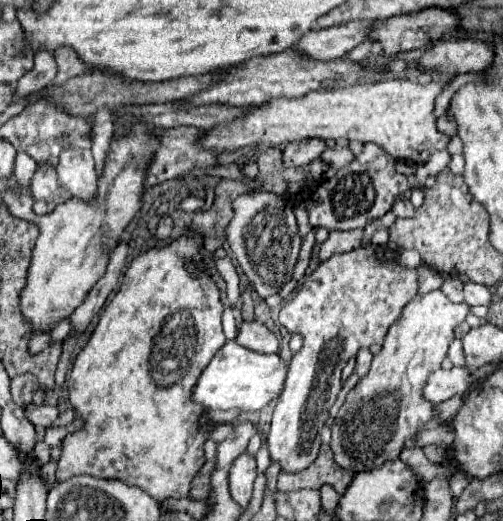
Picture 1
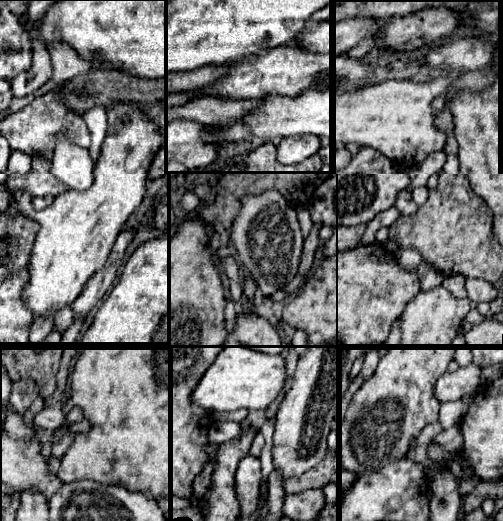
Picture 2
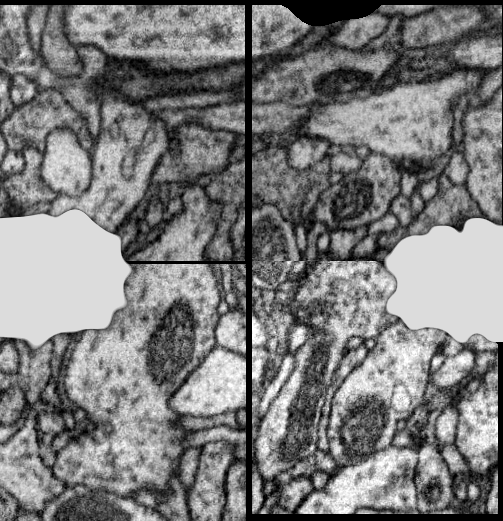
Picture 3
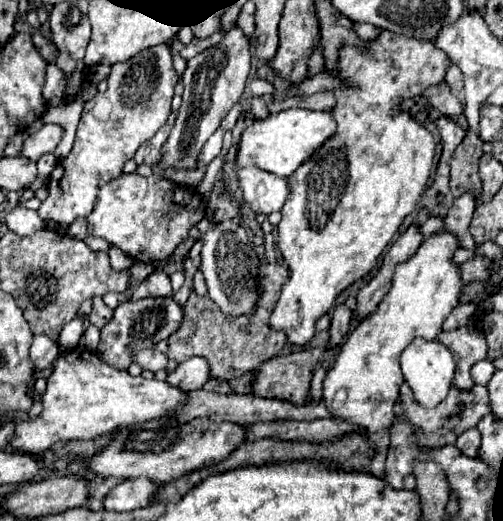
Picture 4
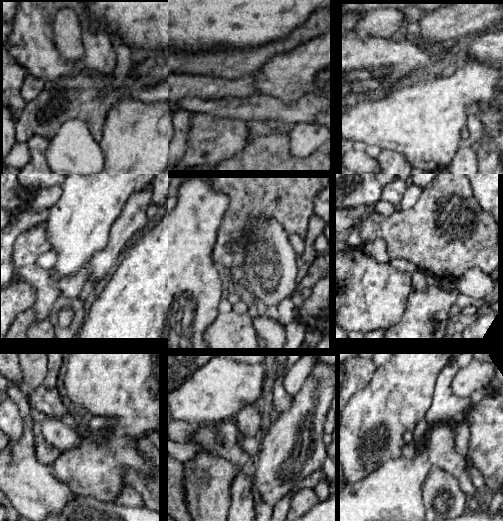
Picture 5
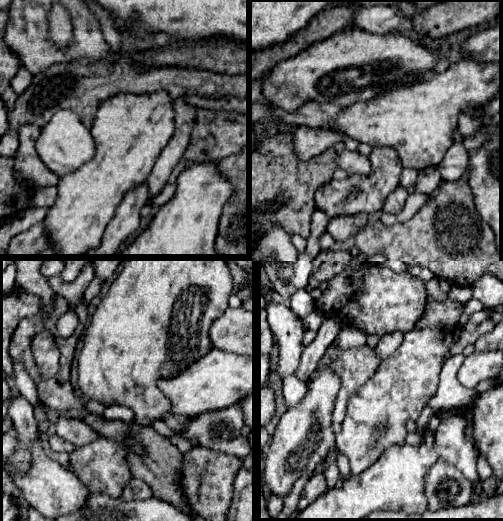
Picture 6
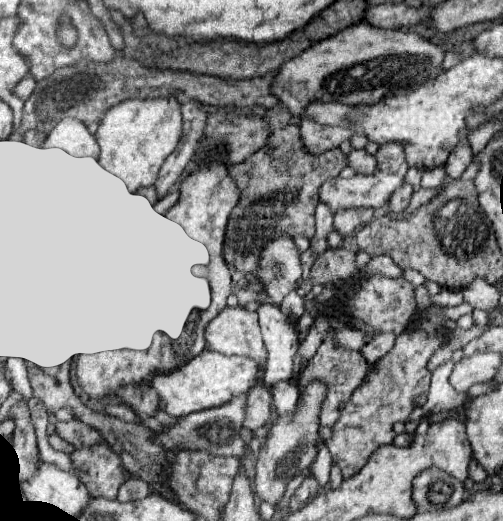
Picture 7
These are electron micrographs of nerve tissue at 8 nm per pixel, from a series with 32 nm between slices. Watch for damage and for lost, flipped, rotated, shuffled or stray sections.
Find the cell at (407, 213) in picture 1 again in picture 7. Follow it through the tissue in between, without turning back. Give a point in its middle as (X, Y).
(401, 200)

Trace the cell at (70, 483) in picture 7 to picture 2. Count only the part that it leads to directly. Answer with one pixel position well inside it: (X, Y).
(21, 464)

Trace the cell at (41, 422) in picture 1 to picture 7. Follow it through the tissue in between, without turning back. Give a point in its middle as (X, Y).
(79, 434)

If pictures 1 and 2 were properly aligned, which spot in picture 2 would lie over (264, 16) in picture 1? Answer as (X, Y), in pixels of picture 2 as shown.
(257, 13)

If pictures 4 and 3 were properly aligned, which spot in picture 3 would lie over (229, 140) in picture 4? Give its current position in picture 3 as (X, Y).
(271, 372)

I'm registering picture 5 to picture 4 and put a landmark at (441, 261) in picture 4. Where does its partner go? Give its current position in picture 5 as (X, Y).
(62, 255)

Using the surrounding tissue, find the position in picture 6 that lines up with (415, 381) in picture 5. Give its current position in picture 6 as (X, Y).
(420, 371)

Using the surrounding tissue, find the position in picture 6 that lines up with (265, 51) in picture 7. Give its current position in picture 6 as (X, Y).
(261, 53)

